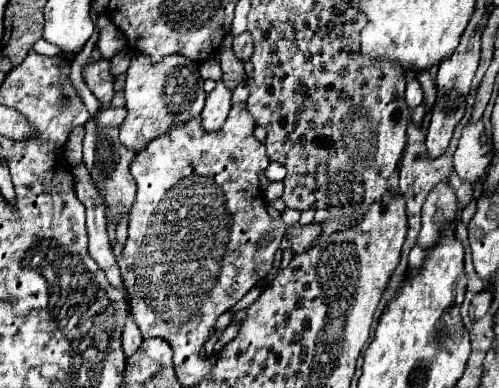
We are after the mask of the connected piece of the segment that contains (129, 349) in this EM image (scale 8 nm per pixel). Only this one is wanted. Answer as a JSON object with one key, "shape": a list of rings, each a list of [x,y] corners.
{"shape":[[[128,315],[126,327],[124,327],[124,333],[122,333],[122,347],[124,347],[126,357],[132,357],[132,353],[136,353],[136,349],[140,349],[140,343],[142,343],[142,335],[136,329],[132,315]]]}

